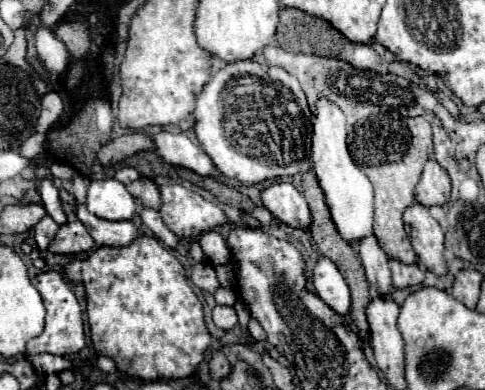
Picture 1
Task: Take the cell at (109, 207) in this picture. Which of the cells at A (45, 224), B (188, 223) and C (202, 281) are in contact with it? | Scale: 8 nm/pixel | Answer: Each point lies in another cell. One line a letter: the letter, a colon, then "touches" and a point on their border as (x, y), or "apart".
A: apart
B: apart
C: apart

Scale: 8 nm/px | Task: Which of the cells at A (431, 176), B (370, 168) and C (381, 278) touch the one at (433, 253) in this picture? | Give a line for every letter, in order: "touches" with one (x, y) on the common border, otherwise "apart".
A: touches (421, 204)
B: touches (406, 233)
C: apart

